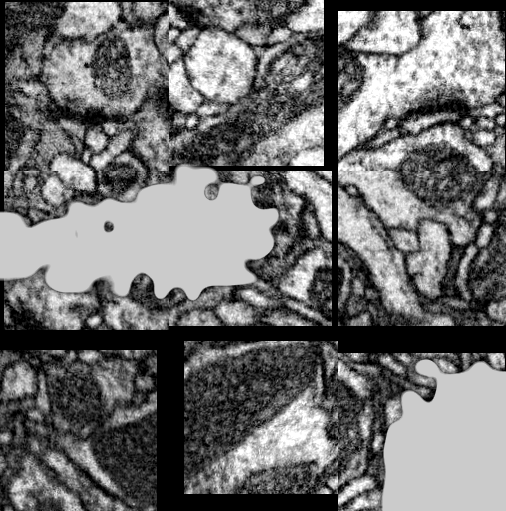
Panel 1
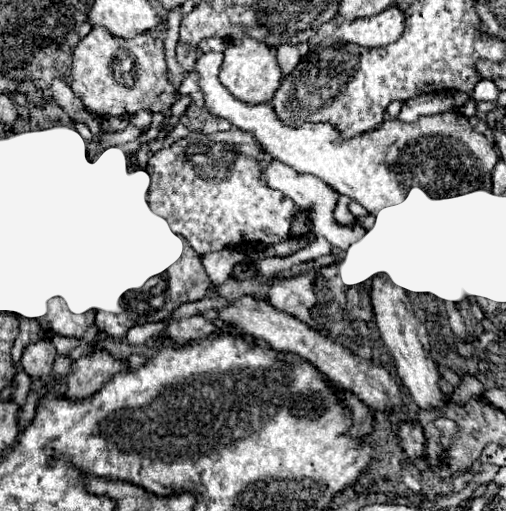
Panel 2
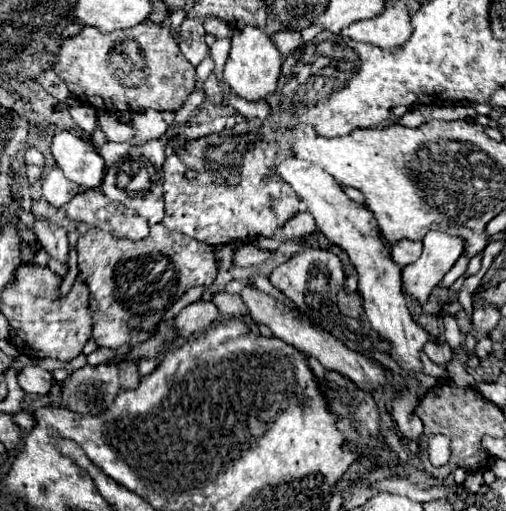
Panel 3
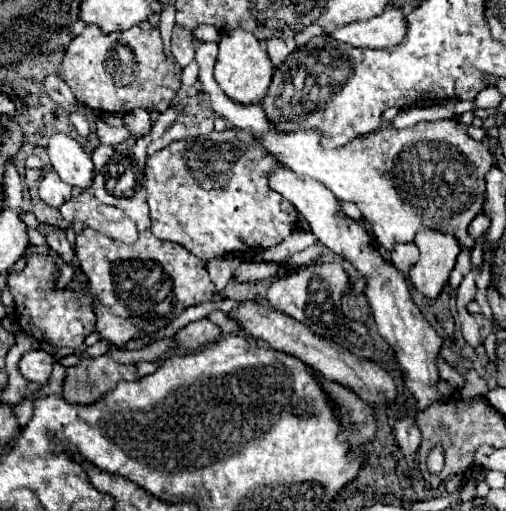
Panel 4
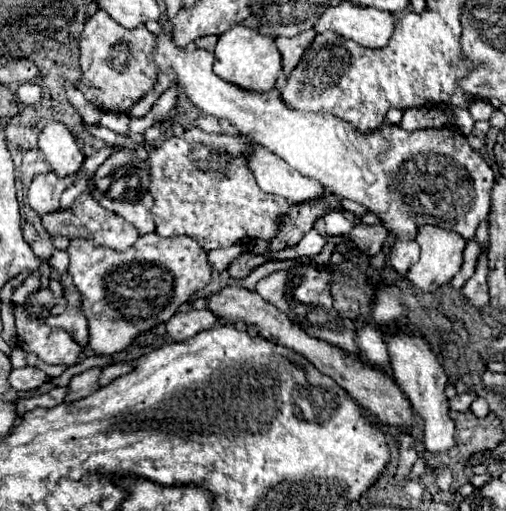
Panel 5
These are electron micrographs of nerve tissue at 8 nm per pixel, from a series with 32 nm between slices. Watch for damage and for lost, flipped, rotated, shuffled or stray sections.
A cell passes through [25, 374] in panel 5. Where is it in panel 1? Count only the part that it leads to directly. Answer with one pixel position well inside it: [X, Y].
[21, 380]

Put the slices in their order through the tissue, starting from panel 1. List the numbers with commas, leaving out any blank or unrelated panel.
1, 3, 4, 2, 5

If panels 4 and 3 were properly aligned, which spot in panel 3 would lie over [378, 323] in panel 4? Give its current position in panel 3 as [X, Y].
[370, 318]

